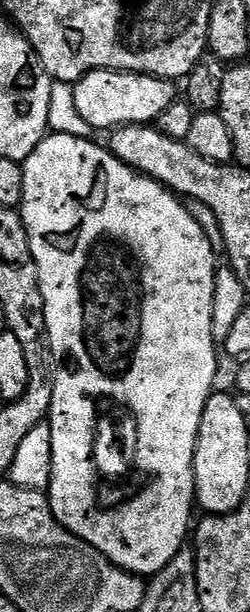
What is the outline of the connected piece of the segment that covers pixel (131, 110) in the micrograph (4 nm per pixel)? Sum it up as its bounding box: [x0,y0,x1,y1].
[73,70,179,130]

